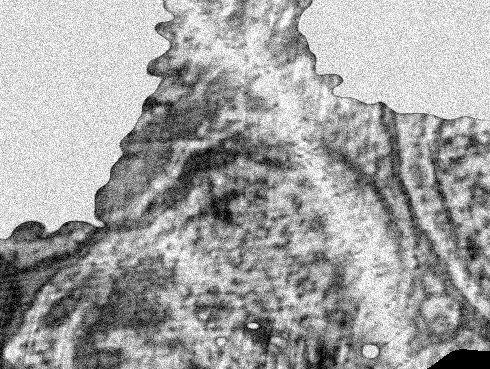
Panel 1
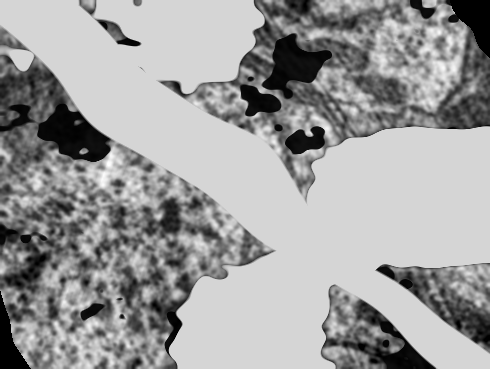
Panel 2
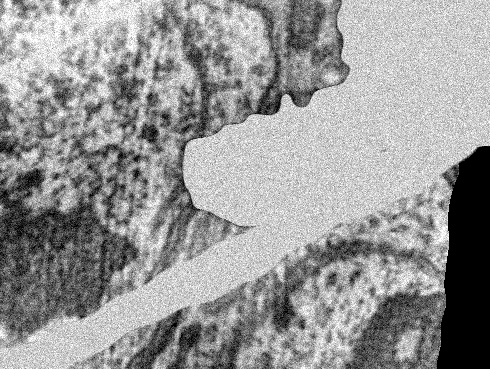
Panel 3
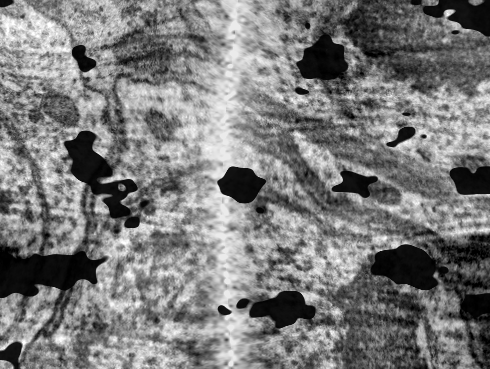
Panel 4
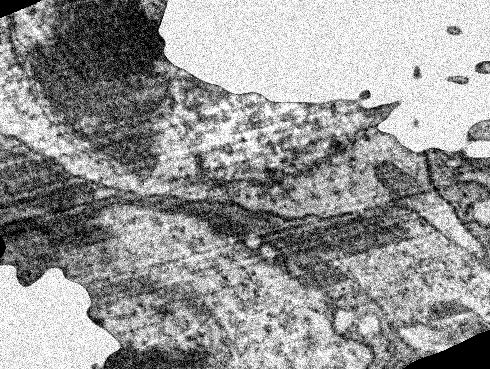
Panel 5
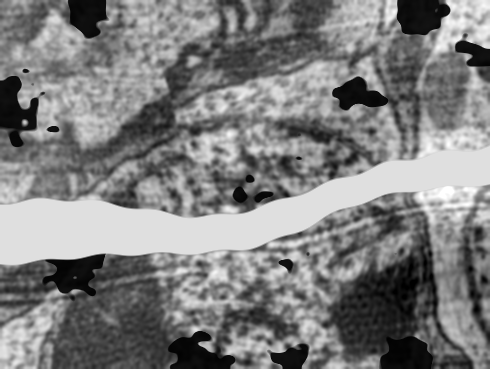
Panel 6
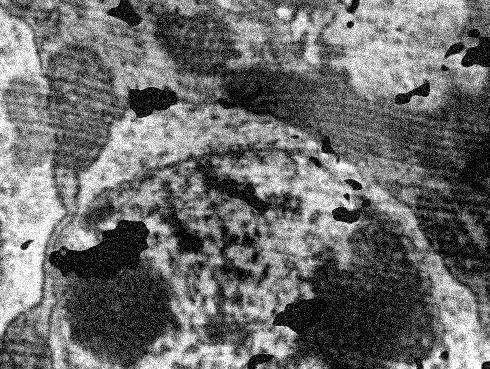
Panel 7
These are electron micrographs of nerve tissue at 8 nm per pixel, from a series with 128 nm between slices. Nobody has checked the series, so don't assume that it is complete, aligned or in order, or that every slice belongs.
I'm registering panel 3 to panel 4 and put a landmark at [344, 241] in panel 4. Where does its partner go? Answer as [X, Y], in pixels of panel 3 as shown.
[162, 215]

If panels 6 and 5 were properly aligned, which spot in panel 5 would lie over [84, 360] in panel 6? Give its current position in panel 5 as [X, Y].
[64, 66]

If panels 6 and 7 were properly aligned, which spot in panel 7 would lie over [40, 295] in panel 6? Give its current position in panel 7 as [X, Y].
[450, 261]

